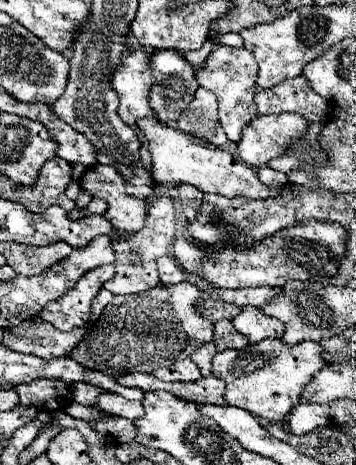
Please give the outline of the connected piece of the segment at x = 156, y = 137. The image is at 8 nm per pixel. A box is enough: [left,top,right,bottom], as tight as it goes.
[135,118,281,200]

